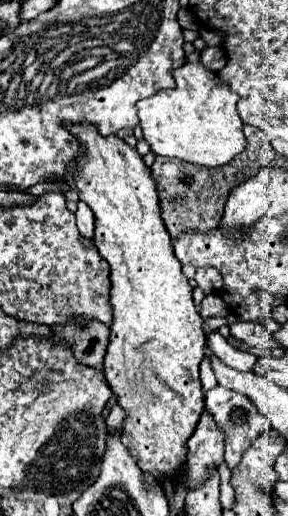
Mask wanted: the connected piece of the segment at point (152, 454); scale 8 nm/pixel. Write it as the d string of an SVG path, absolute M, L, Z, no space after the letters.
M76 124L72 128L72 134L80 140L82 148L84 148L84 156L80 160L80 166L76 170L76 178L74 178L74 190L78 192L80 200L84 200L94 216L96 216L96 232L94 232L94 244L100 252L100 256L110 264L110 306L114 312L112 318L112 326L110 326L110 342L106 348L106 356L104 356L104 374L106 380L116 396L116 402L122 406L122 410L126 412L126 422L124 422L124 430L122 430L122 444L130 450L132 458L138 462L138 466L144 472L150 472L158 478L158 482L162 484L166 478L172 478L176 474L176 470L186 462L186 440L192 436L200 414L204 412L204 392L202 392L202 384L200 384L200 362L206 356L206 334L204 334L204 326L202 326L202 318L196 310L196 304L192 302L192 288L188 284L188 278L182 274L182 264L176 258L176 254L172 252L172 242L170 242L170 234L160 218L160 206L158 206L158 194L156 194L156 182L150 176L150 168L146 168L142 156L130 148L124 140L120 140L118 136L100 136L96 132L94 126L88 124Z

